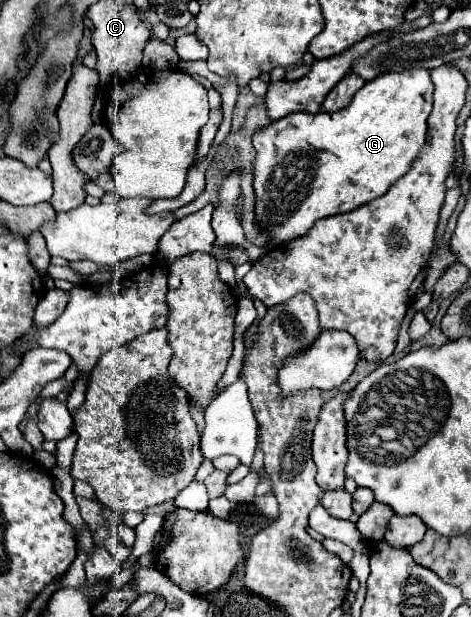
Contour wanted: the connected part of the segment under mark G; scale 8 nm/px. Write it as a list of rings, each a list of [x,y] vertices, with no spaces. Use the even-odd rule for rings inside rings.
[[[405,69],[401,73],[389,71],[389,73],[381,73],[381,77],[375,77],[373,83],[365,83],[361,91],[355,93],[353,101],[349,103],[349,107],[335,111],[335,113],[291,113],[289,117],[283,117],[281,121],[273,121],[267,127],[261,127],[253,133],[253,147],[257,149],[257,159],[255,159],[255,193],[257,193],[257,203],[255,203],[255,213],[257,213],[257,221],[259,225],[265,229],[265,233],[269,233],[269,239],[279,243],[291,241],[293,237],[299,237],[301,233],[307,233],[311,229],[311,225],[321,219],[321,217],[329,217],[329,215],[337,215],[337,213],[349,213],[381,195],[385,195],[389,191],[389,187],[401,179],[413,165],[413,161],[419,157],[419,151],[423,149],[425,141],[427,141],[427,117],[431,113],[431,103],[433,103],[433,81],[427,69]]]

